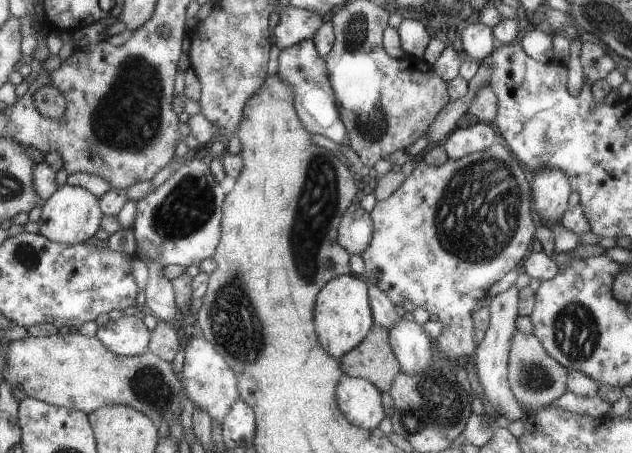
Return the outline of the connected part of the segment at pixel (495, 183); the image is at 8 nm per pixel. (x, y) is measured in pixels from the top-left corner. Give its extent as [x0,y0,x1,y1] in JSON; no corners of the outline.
[361,142,536,368]

